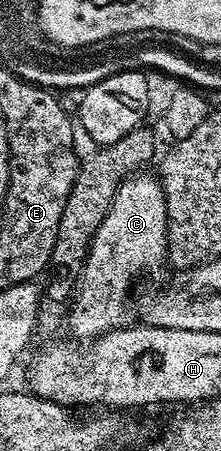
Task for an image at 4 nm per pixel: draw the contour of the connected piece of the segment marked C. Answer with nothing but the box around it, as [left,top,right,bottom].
[67,172,168,340]

